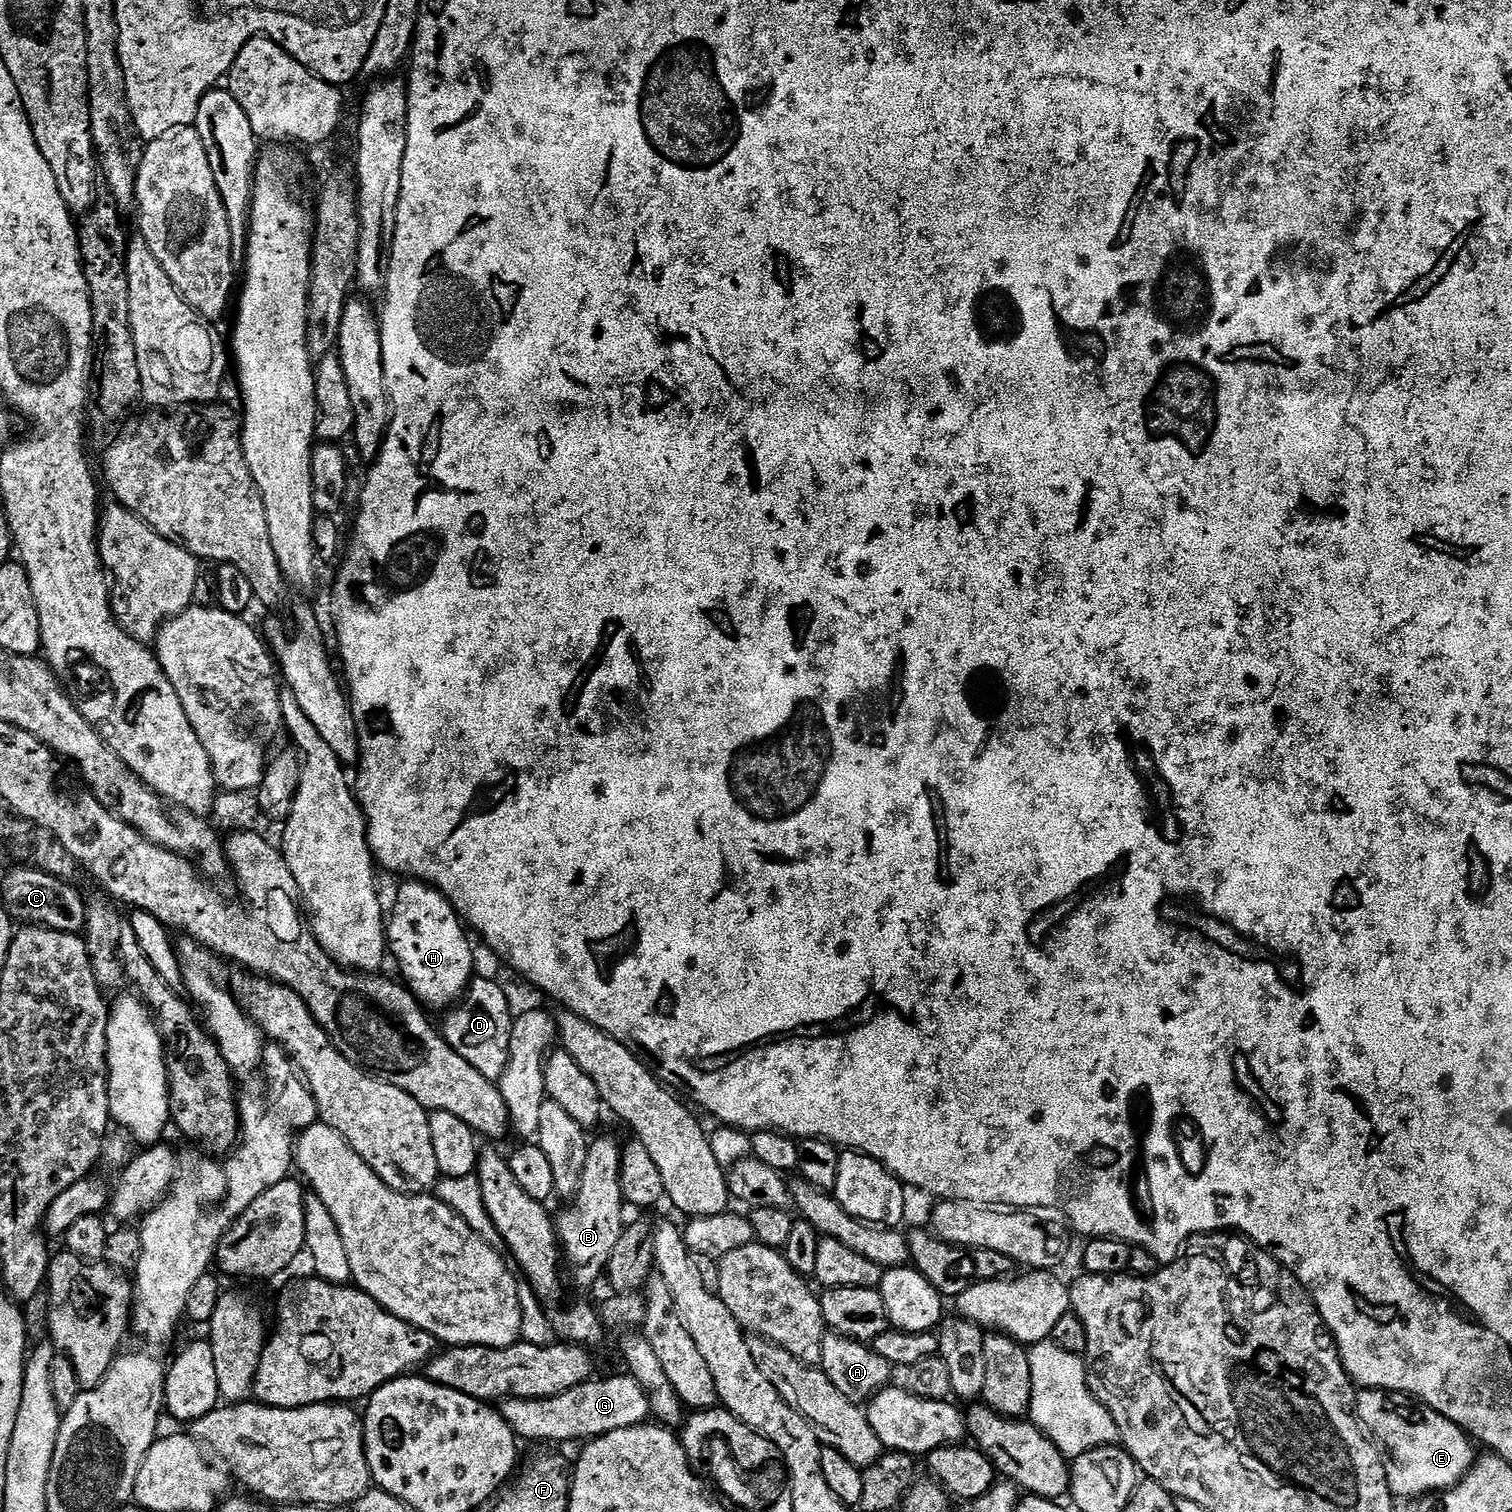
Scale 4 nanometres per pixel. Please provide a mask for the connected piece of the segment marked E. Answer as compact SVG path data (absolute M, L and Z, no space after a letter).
M1365 1388L1356 1394L1356 1419L1384 1457L1384 1469L1393 1497L1419 1498L1452 1488L1474 1463L1473 1441L1450 1418L1438 1414L1404 1392Z

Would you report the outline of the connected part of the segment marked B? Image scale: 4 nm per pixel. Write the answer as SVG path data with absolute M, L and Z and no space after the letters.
M612 1136L601 1140L593 1139L588 1146L586 1166L582 1166L582 1176L576 1187L576 1195L571 1197L572 1209L554 1220L556 1239L562 1249L562 1260L566 1272L580 1288L588 1288L596 1279L605 1275L614 1246L621 1238L626 1225L622 1186L620 1185L620 1167L624 1149L621 1141Z

